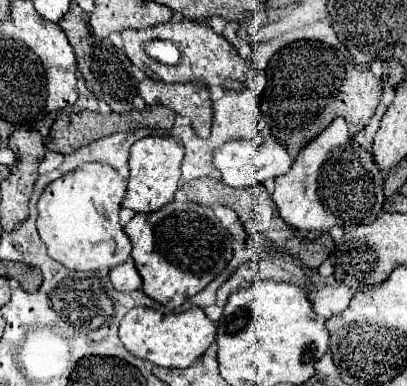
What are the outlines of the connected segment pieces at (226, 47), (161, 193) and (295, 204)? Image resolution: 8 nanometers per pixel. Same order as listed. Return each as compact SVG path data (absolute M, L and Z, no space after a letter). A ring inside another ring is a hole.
M181 20L181 22L167 22L167 24L157 24L153 28L145 28L145 30L125 30L121 32L123 42L125 42L125 54L129 56L129 60L133 62L133 66L137 66L139 70L143 70L149 78L153 80L161 80L161 82L201 82L207 88L211 86L221 86L225 90L243 90L245 82L253 76L251 66L247 64L247 60L243 60L237 50L219 34L215 34L205 22L189 22L189 20ZM151 40L169 40L173 42L179 52L181 52L181 64L177 66L163 66L159 62L153 62L143 46L145 42Z
M149 136L143 140L137 140L131 146L131 156L129 156L129 184L127 184L127 194L123 200L123 206L137 212L137 214L149 214L157 212L165 204L173 200L175 190L179 188L179 178L181 178L181 162L183 162L183 144L171 136Z
M337 118L299 152L287 174L275 178L273 200L279 216L297 230L327 232L333 226L371 224L383 206L383 174L373 156L349 140L345 120Z

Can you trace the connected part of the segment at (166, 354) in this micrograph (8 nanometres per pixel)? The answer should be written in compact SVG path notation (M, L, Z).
M133 308L125 314L119 326L119 340L137 358L149 360L161 368L189 368L215 342L217 326L201 308L189 308L181 314L167 314L163 320L157 310Z

